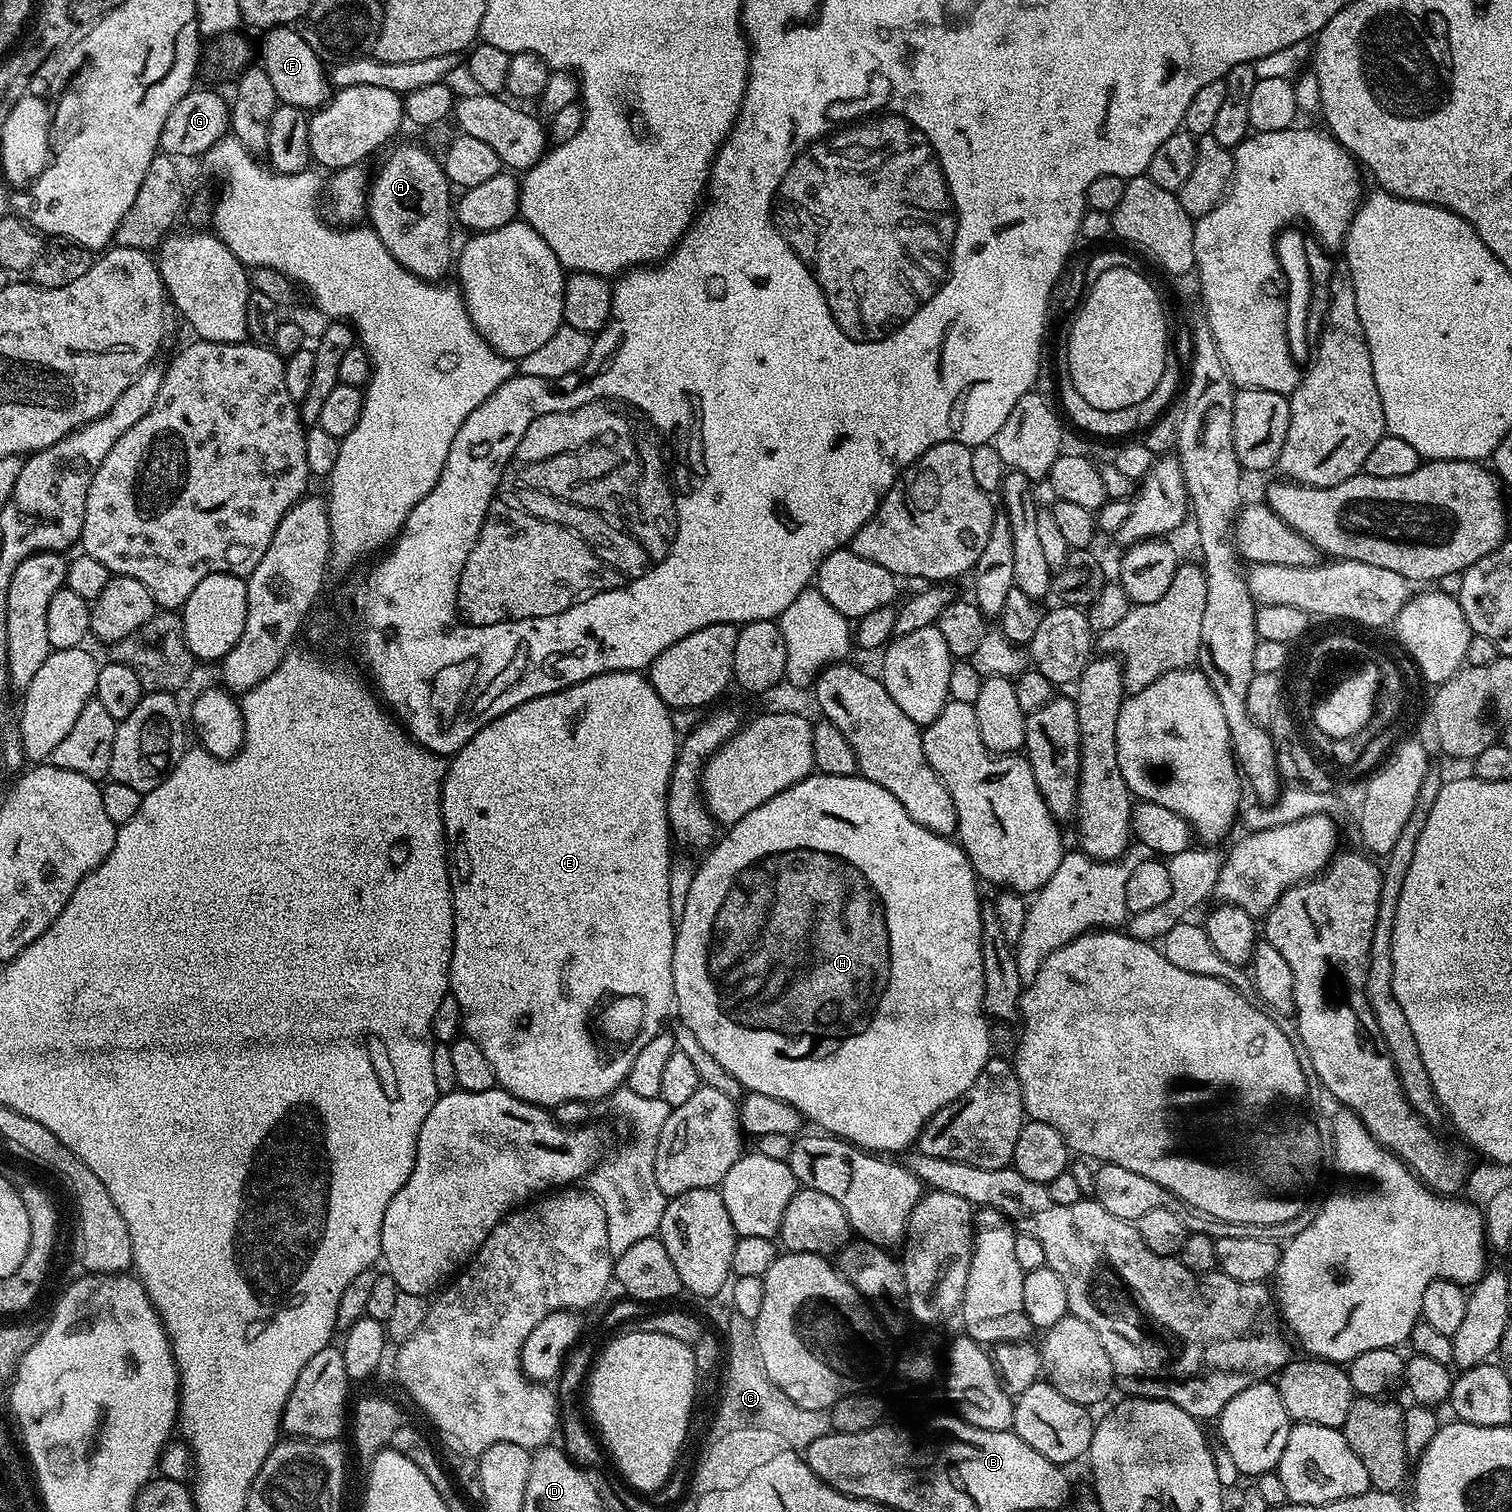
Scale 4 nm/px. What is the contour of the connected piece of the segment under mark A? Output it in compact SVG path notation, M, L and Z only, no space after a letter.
M400 144L380 164L368 185L366 220L382 238L382 246L410 274L440 282L454 264L454 192L443 163L420 144Z

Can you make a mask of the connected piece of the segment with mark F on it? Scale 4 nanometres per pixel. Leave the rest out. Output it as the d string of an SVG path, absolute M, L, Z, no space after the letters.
M292 26L267 29L263 36L264 45L260 48L264 55L262 66L266 74L270 74L270 82L274 82L281 104L315 110L325 103L330 96L330 76L325 61L320 60L310 46L306 46L306 38L302 38L302 34Z

